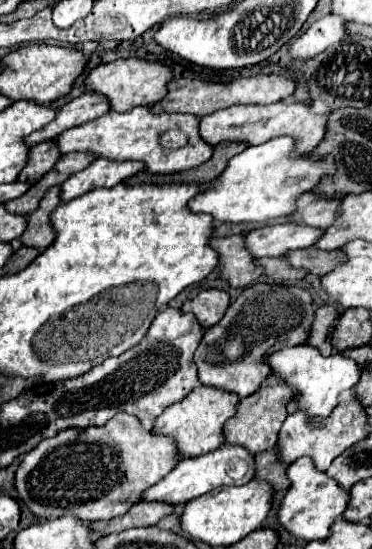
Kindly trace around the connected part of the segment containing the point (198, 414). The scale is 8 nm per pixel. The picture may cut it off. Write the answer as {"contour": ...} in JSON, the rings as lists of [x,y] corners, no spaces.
{"contour":[[[200,385],[192,393],[188,393],[182,401],[170,405],[154,421],[152,435],[168,435],[168,437],[172,437],[174,443],[176,443],[176,447],[178,447],[178,461],[182,457],[190,459],[194,455],[210,453],[210,451],[218,449],[224,443],[222,427],[224,427],[226,419],[230,419],[236,413],[238,401],[240,399],[238,399],[236,393],[228,393],[228,391],[222,391],[222,389]]]}

